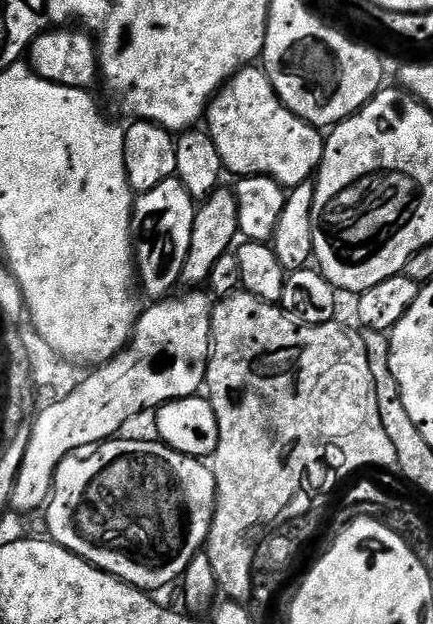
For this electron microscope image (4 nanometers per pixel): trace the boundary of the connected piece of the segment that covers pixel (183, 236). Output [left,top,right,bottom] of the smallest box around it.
[134,176,196,298]

